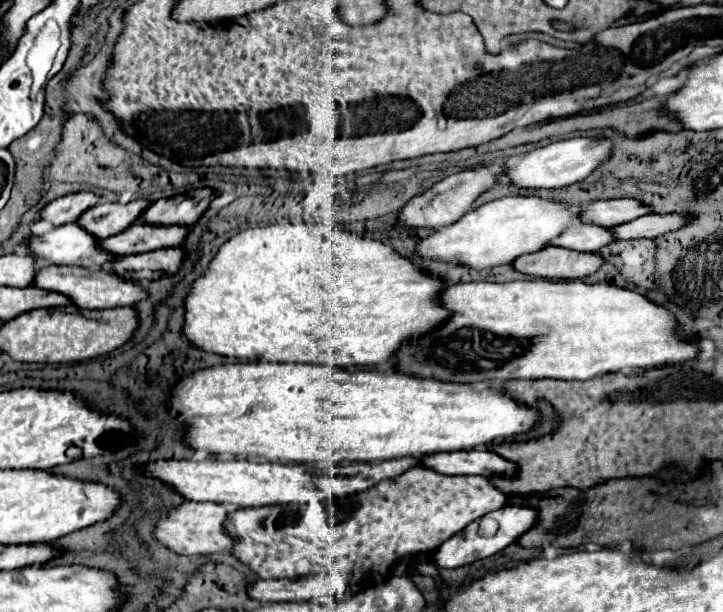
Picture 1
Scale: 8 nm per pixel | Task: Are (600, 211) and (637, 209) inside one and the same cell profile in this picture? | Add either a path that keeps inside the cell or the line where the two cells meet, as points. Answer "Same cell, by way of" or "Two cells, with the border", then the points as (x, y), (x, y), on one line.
Same cell, by way of (618, 214)

